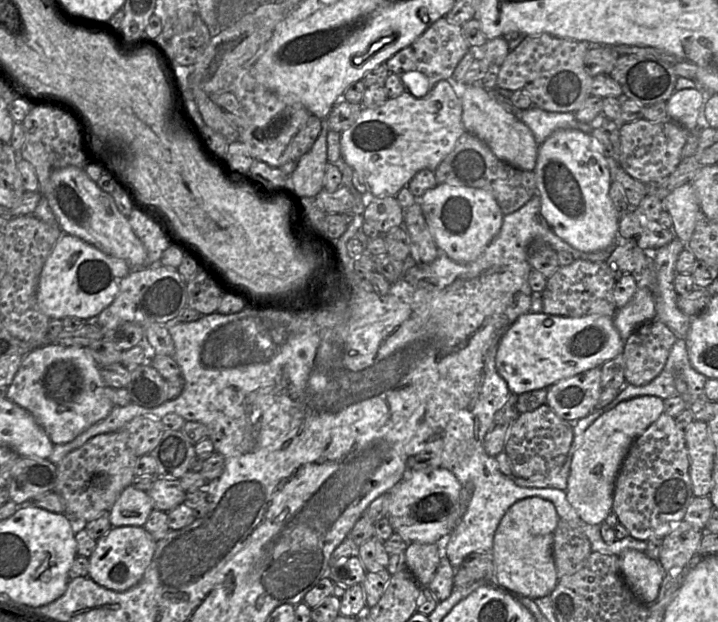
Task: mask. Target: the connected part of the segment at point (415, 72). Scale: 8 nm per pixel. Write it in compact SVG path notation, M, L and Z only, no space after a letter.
M446 16L439 18L429 26L410 45L401 49L385 65L390 73L397 74L402 78L405 89L409 86L407 77L422 77L428 83L436 83L441 80L448 80L462 58L470 48L464 37L460 25L451 23Z

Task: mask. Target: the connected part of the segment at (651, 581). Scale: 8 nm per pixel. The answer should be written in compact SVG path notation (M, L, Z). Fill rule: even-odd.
M637 550L624 551L618 560L623 580L634 595L647 606L654 602L664 578L658 561Z

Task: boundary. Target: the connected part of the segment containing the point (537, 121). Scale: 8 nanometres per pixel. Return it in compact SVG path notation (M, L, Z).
M536 106L520 110L518 119L531 130L538 145L559 129L577 129L587 133L592 131L592 125L579 122L573 112L548 112Z

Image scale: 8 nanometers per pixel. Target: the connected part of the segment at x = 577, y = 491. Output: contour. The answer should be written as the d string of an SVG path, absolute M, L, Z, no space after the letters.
M639 396L620 402L586 429L583 442L573 455L565 490L568 502L585 523L600 525L605 521L612 511L617 475L631 445L663 413L661 398Z

